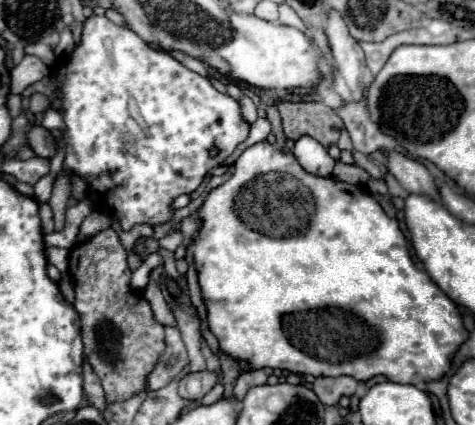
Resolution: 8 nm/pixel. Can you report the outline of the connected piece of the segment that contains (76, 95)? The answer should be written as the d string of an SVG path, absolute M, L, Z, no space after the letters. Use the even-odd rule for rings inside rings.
M90 16L86 22L84 22L84 30L82 30L82 38L78 42L78 46L74 46L74 50L60 58L56 62L56 66L52 66L52 76L56 78L56 82L60 84L60 114L64 118L64 128L62 130L52 130L52 136L56 138L56 142L64 142L64 150L66 150L66 158L64 158L64 164L62 164L62 174L70 174L70 176L80 176L86 180L88 184L88 200L92 202L92 206L100 212L110 212L114 214L114 218L120 222L120 228L124 232L132 230L134 224L148 224L148 226L160 226L160 224L166 224L168 220L172 220L174 216L174 208L172 208L172 202L180 196L180 194L190 194L194 192L204 176L214 168L214 166L220 166L234 150L240 142L244 142L250 134L250 124L242 118L242 112L240 112L240 104L230 98L228 94L222 94L218 92L210 80L206 80L204 76L188 70L182 62L178 62L176 58L172 58L168 52L160 52L160 50L154 50L150 48L148 44L142 42L142 38L134 32L130 32L128 28L124 26L118 26L114 22L110 22L106 16ZM216 148L218 154L212 156L210 150Z

